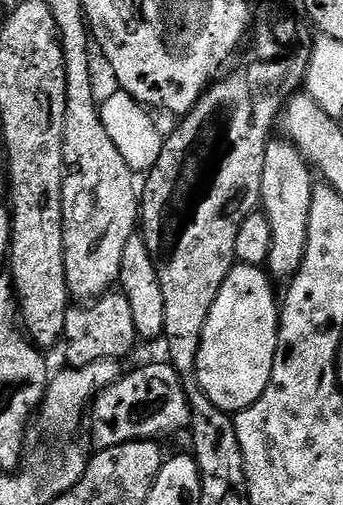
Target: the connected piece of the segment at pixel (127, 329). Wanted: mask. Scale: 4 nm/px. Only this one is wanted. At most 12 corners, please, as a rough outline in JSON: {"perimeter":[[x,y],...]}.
{"perimeter":[[128,297],[67,310],[70,367],[122,361],[138,342]]}

